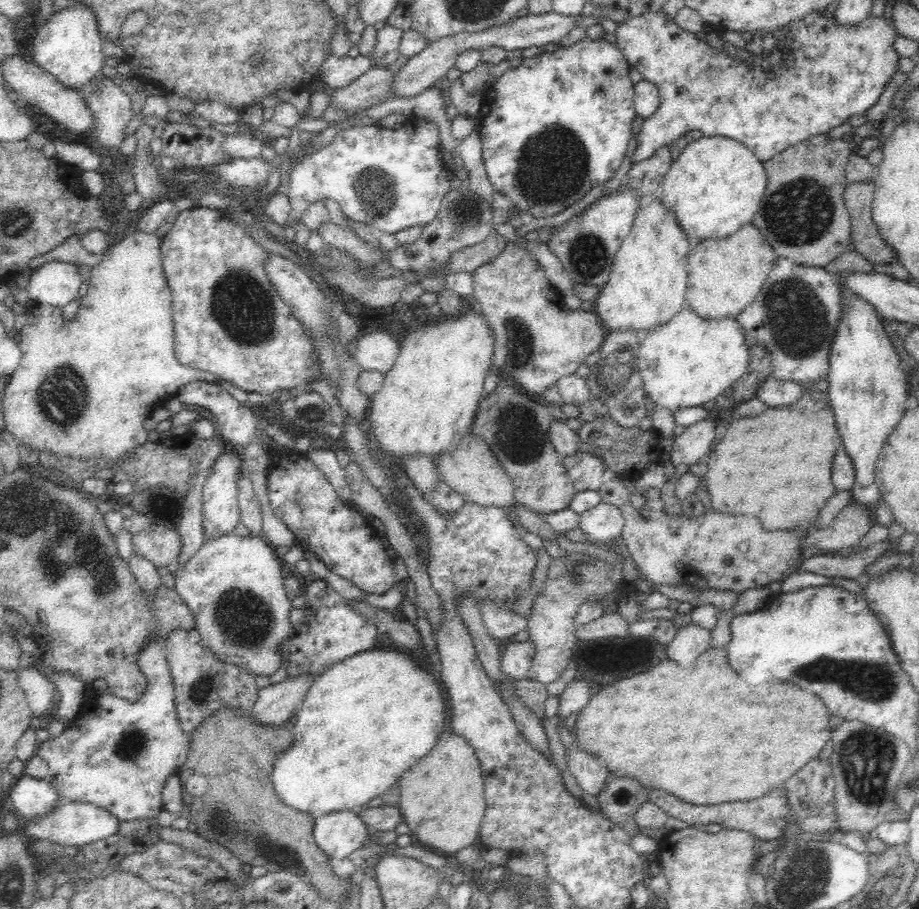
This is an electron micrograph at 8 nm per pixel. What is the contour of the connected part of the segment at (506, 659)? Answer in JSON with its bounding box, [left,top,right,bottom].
[500,640,534,680]

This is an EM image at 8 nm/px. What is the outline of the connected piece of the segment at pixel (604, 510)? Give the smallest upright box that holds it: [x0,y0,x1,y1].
[578,503,625,544]

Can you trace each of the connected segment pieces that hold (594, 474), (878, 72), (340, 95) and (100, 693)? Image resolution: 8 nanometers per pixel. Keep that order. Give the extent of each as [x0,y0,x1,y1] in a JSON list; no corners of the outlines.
[[563,451,605,491],[616,11,899,162],[328,66,393,115],[36,632,189,822]]

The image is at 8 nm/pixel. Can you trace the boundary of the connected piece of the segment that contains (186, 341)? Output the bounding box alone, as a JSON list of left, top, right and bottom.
[161,206,320,399]

